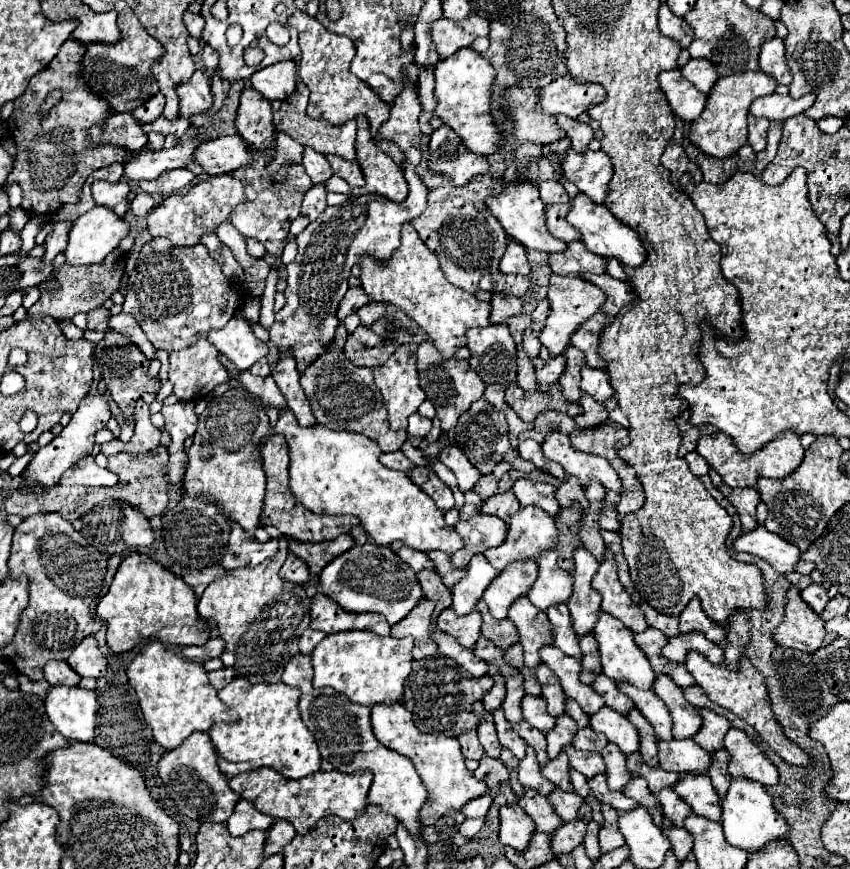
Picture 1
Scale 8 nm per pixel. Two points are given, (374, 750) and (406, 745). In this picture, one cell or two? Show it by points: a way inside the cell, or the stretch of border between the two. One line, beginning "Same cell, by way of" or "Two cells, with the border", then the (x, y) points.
Two cells, with the border (371, 711), (371, 724), (376, 739), (384, 747), (408, 757), (414, 764), (418, 775), (422, 778), (422, 782)

